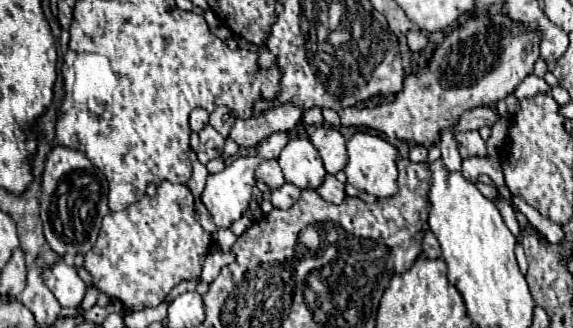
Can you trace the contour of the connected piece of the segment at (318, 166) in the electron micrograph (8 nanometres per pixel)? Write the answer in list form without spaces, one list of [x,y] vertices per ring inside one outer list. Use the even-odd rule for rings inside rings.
[[[303,136],[291,138],[287,146],[283,146],[277,160],[283,170],[285,182],[299,188],[317,188],[327,174],[317,150]]]

